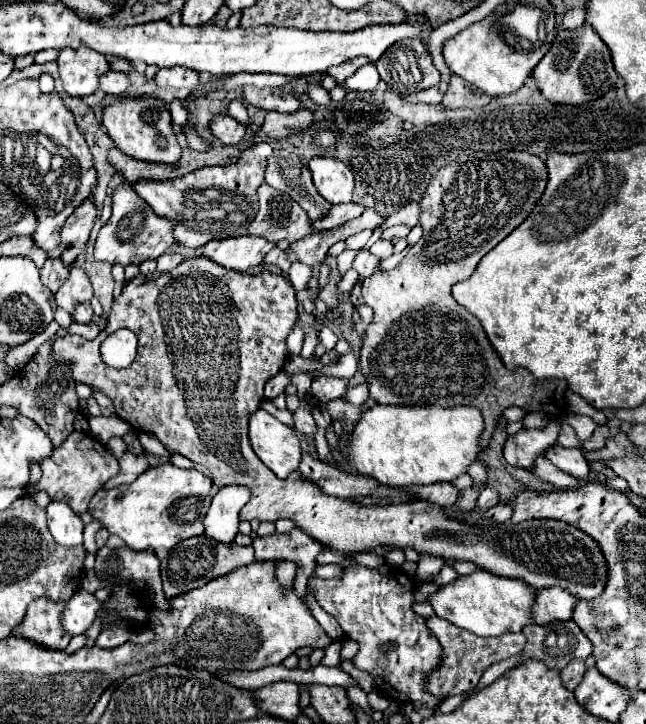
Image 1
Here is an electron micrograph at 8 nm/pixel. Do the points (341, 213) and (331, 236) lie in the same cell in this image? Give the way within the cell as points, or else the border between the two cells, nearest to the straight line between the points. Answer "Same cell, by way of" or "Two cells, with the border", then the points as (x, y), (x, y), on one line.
Two cells, with the border (311, 233), (333, 230), (342, 224), (347, 224), (350, 220), (358, 218), (362, 212), (365, 212), (365, 208)

